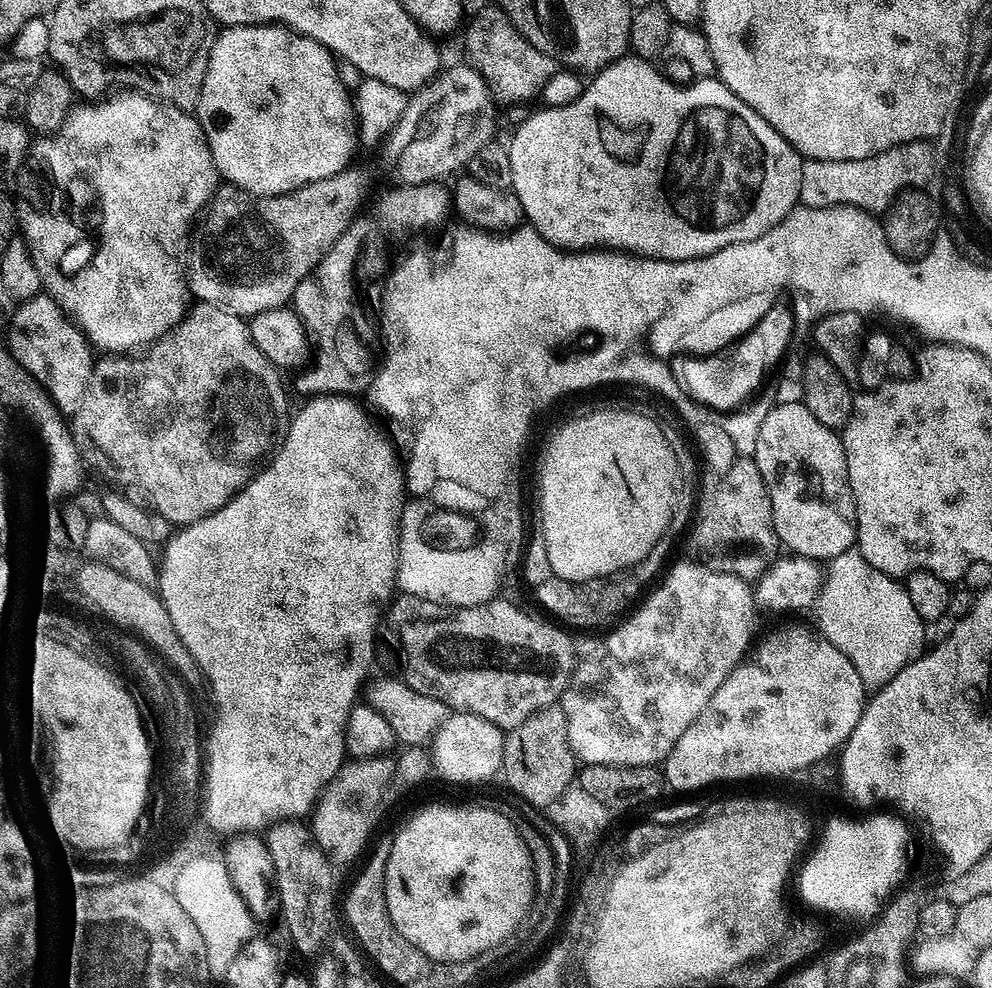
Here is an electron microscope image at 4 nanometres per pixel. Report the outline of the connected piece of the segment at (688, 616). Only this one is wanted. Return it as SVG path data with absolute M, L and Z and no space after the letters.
M688 560L673 563L621 624L577 659L576 669L558 697L558 707L566 722L568 745L581 765L659 765L753 643L752 619L758 616L753 585Z

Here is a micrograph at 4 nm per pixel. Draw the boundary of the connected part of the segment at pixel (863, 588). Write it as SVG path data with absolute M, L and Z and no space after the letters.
M856 550L843 552L833 560L827 561L826 579L821 583L820 592L816 595L815 612L815 627L819 635L850 660L858 678L868 690L875 690L890 682L890 678L894 678L898 670L902 670L911 660L916 659L926 644L923 638L925 621L921 620L918 610L914 610L910 596L904 592L901 581L882 574L882 570L871 568Z

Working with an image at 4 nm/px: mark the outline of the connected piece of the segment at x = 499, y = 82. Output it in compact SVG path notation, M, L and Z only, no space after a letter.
M489 6L471 17L464 32L464 52L467 63L482 76L492 92L493 100L504 104L524 104L541 95L543 86L558 71L556 61L542 50L530 46L526 38L510 22L501 8Z

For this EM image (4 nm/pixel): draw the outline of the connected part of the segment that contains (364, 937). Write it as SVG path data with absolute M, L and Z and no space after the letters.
M393 833L384 834L375 839L367 858L365 866L353 882L346 900L346 918L350 922L355 939L364 946L363 951L375 965L383 965L385 960L376 952L378 946L384 946L384 942L394 942L398 948L414 948L408 946L404 934L394 928L393 920L390 916L388 903L385 900L384 884L385 872L388 869L389 856L393 850L395 835Z

